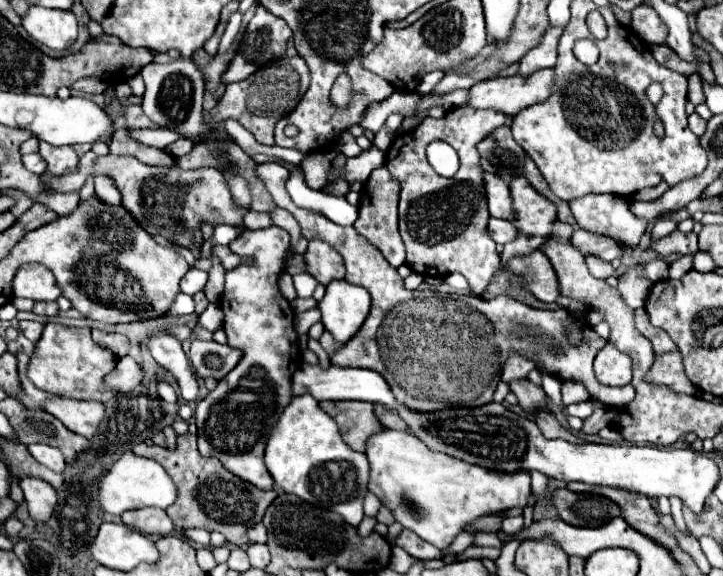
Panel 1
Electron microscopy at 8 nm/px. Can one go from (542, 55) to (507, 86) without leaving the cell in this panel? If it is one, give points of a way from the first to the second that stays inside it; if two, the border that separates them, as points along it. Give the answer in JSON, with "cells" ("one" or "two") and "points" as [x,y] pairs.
{"cells":"two","points":[[519,72],[523,76],[530,76],[532,75],[532,73],[534,73],[534,71],[538,71],[538,69],[555,67]]}

